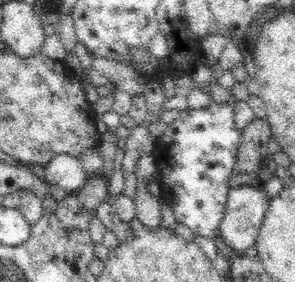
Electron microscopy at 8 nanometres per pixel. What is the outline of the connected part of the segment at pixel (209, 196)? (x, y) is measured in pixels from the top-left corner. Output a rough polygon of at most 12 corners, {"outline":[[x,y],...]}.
{"outline":[[237,100],[181,111],[156,138],[175,221],[215,239]]}

